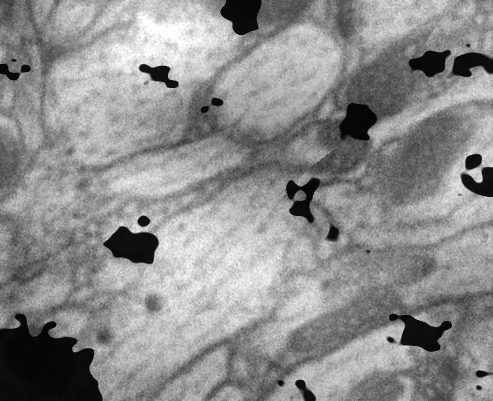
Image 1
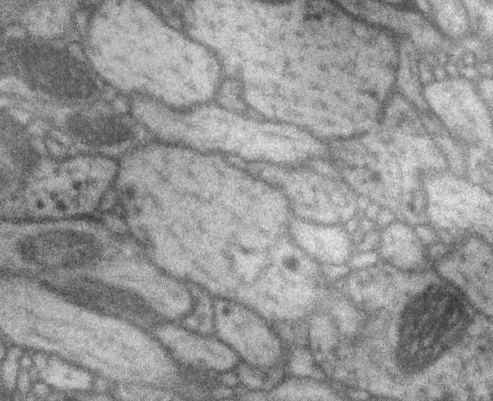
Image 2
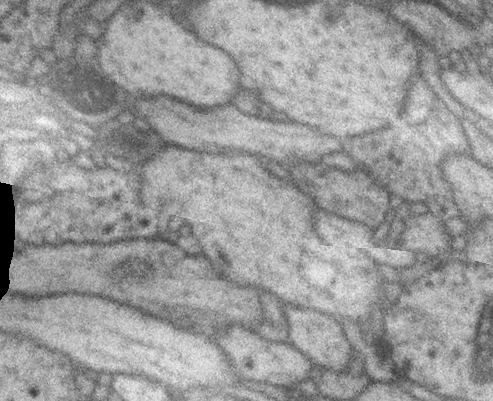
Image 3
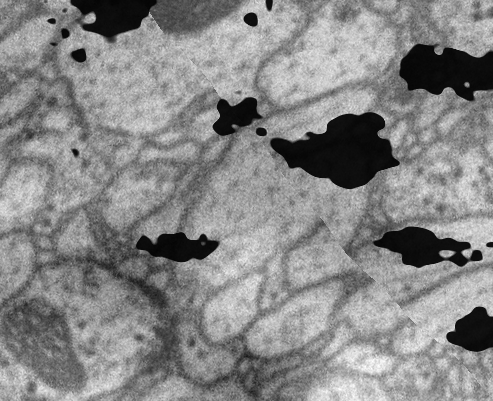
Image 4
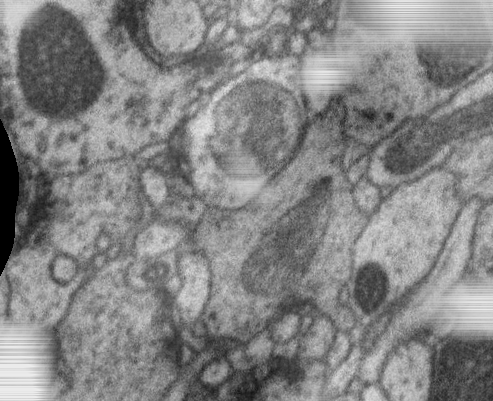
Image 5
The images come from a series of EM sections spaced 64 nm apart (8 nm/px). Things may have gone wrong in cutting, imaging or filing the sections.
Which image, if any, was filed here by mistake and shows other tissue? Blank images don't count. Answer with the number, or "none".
5

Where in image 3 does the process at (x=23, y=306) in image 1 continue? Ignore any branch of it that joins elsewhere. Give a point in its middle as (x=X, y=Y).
(x=424, y=233)

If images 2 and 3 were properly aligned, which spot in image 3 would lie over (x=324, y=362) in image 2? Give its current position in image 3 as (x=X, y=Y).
(x=405, y=367)

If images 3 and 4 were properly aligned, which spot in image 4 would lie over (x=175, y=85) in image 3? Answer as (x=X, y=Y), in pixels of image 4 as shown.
(x=316, y=87)

